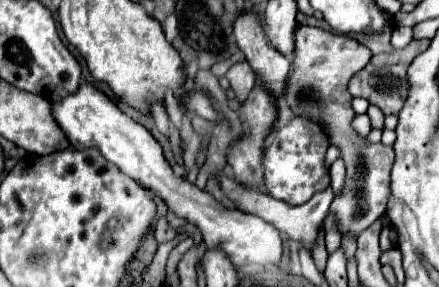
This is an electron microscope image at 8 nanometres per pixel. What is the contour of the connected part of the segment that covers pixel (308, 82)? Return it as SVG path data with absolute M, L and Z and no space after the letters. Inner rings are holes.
M301 24L295 32L295 60L291 84L287 84L287 106L301 116L307 116L315 122L323 122L327 126L329 142L341 148L341 158L347 166L347 180L343 196L335 196L331 204L331 212L339 218L341 232L359 234L375 220L379 220L385 212L387 204L387 188L389 188L389 172L393 164L393 148L379 144L365 144L361 136L357 136L351 128L351 120L355 116L351 108L351 94L347 92L347 80L359 72L371 60L371 50L367 50L357 40L345 34L333 34L327 30L319 30L315 26Z

